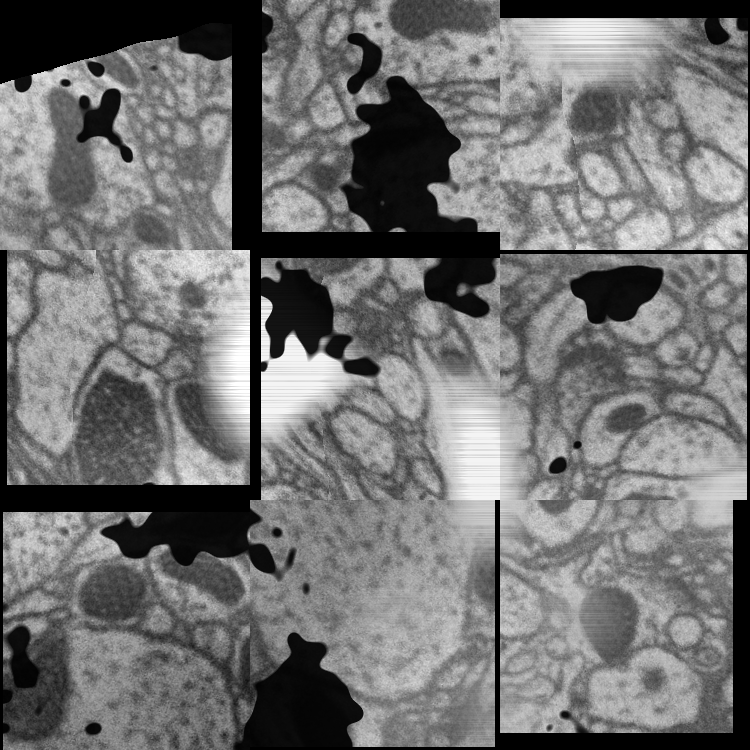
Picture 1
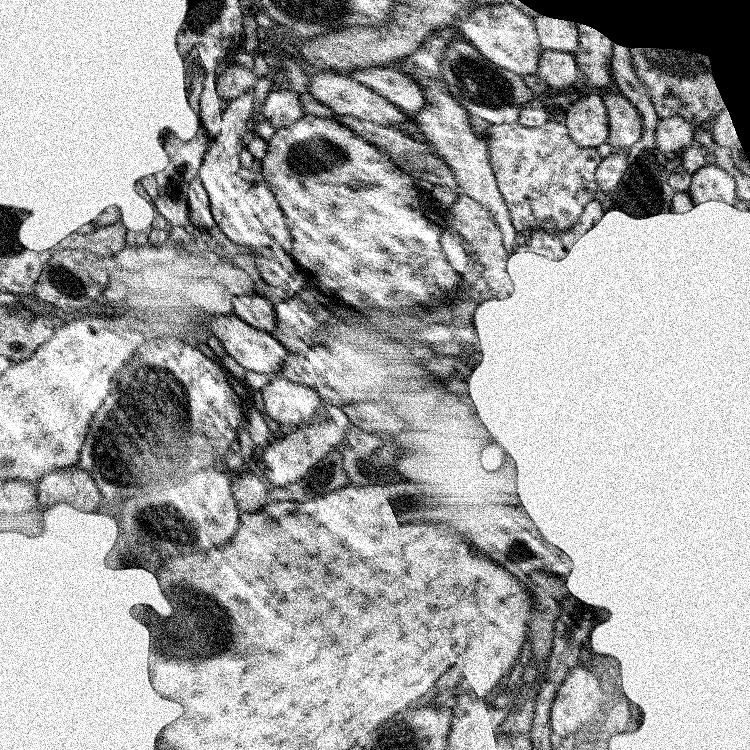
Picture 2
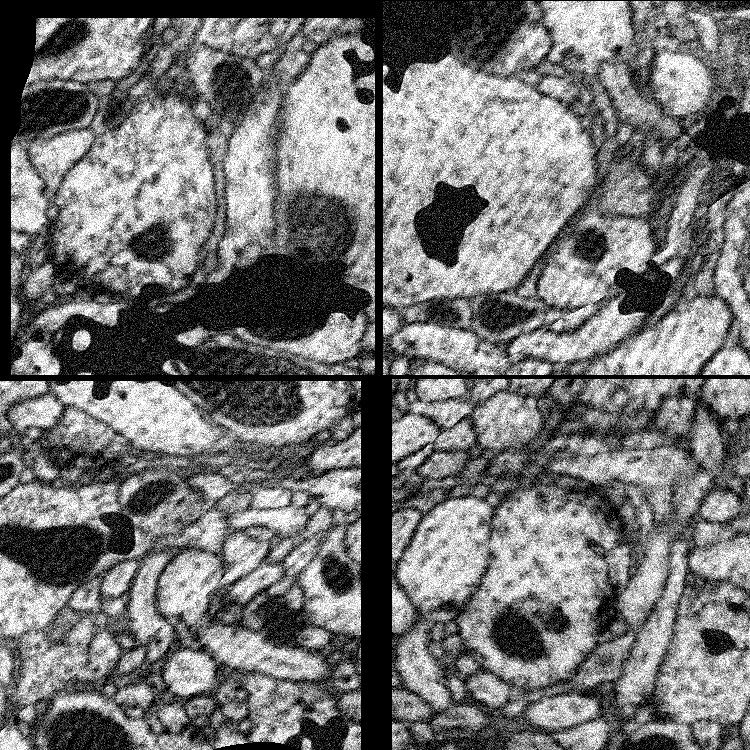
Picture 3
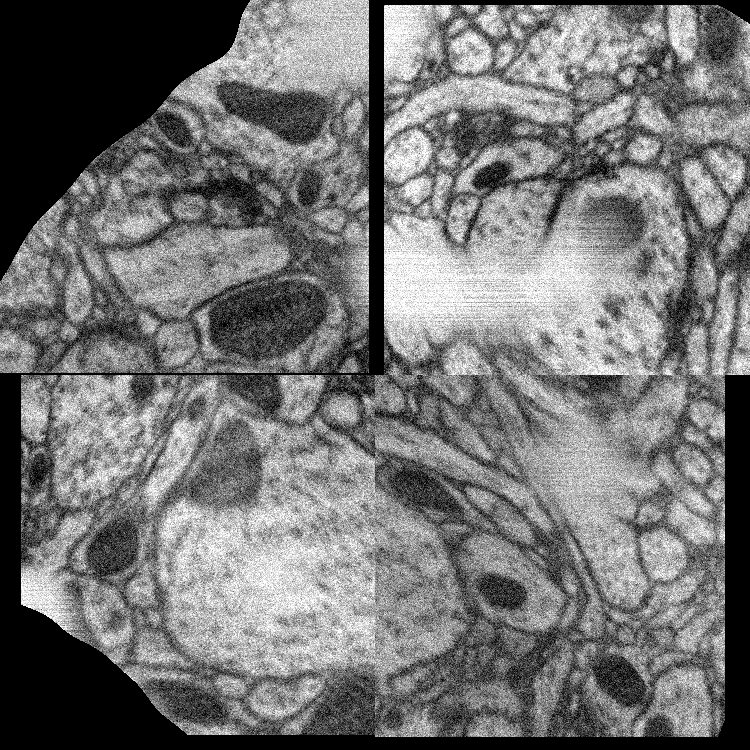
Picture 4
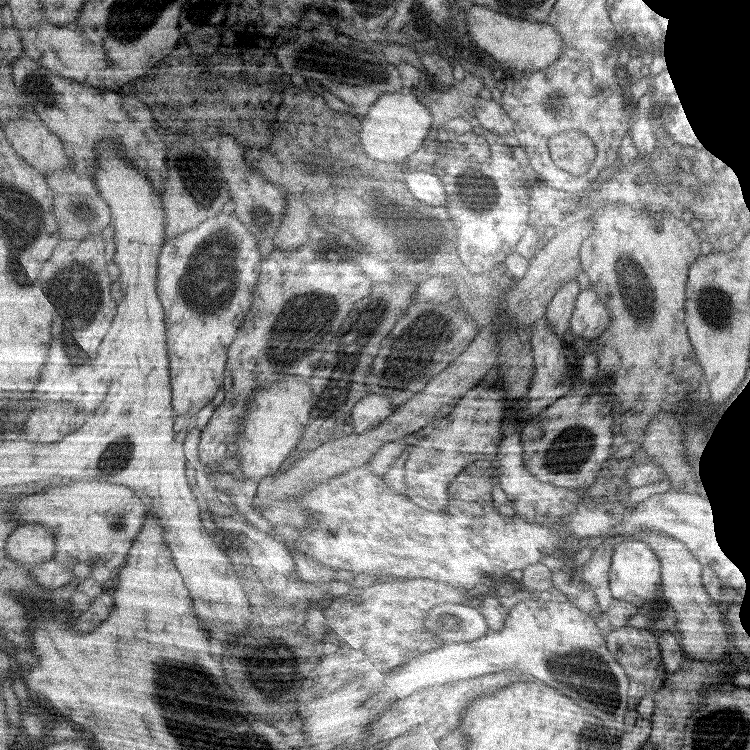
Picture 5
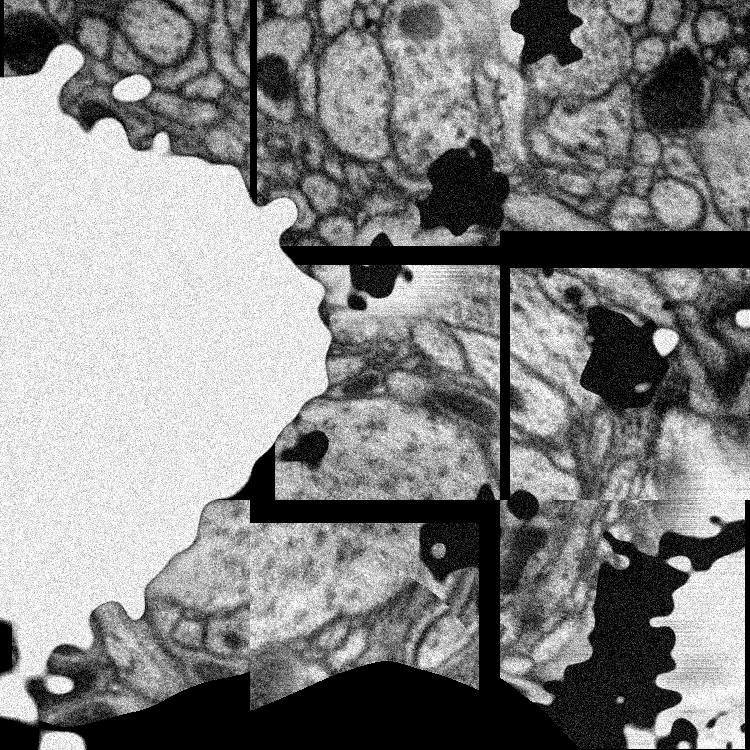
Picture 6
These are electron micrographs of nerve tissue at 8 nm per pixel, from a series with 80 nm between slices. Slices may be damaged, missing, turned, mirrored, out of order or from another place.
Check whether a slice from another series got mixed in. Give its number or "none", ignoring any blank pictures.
5

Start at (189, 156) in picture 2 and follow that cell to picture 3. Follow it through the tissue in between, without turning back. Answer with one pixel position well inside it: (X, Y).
(334, 601)

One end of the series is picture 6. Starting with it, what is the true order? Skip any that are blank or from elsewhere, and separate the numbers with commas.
6, 2, 3, 4, 1

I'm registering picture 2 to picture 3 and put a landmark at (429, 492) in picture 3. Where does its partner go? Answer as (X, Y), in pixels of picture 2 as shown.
(222, 252)

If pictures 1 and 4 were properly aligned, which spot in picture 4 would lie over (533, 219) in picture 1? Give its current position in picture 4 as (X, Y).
(716, 417)

